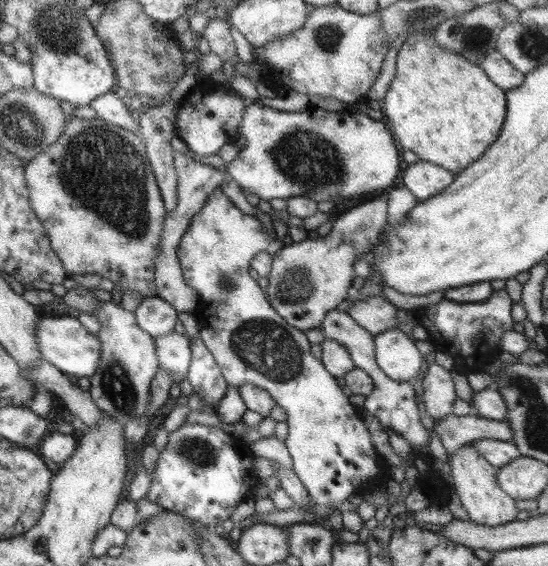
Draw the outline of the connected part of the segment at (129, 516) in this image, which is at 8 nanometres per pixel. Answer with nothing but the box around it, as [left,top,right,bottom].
[111,498,165,533]

